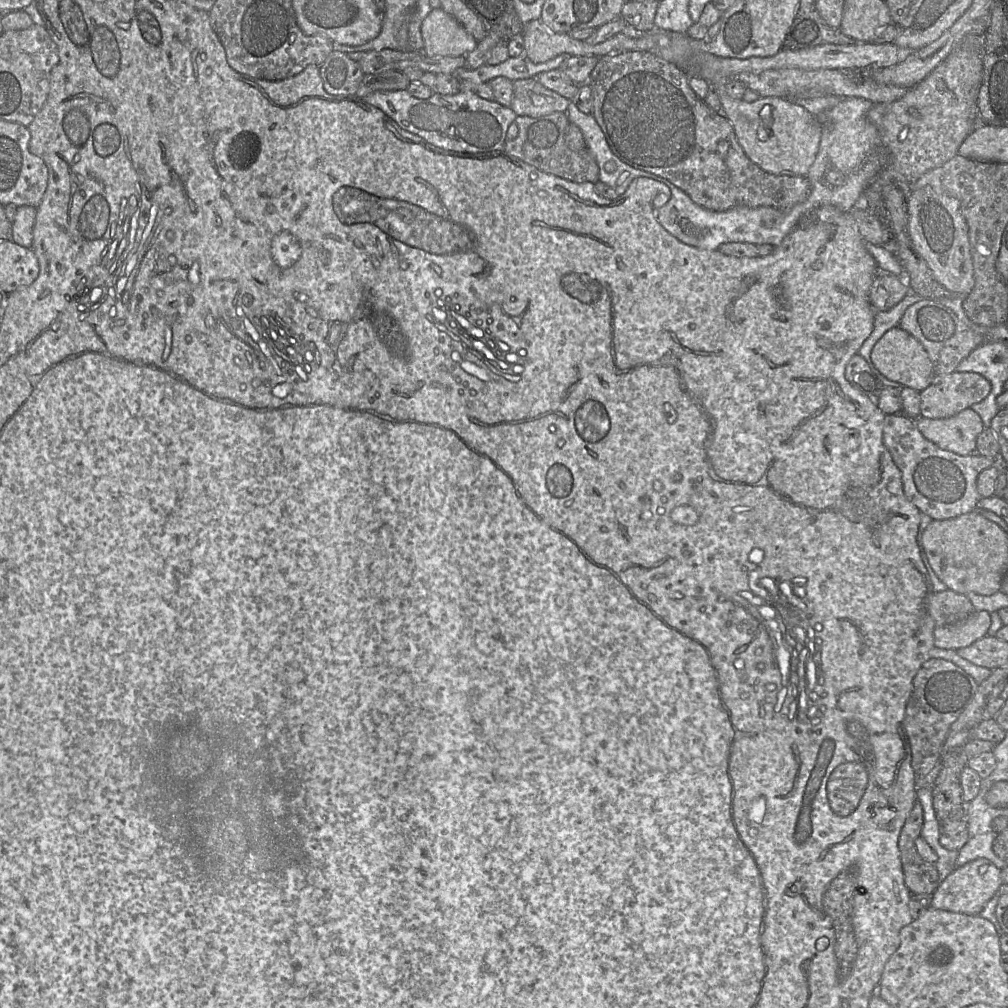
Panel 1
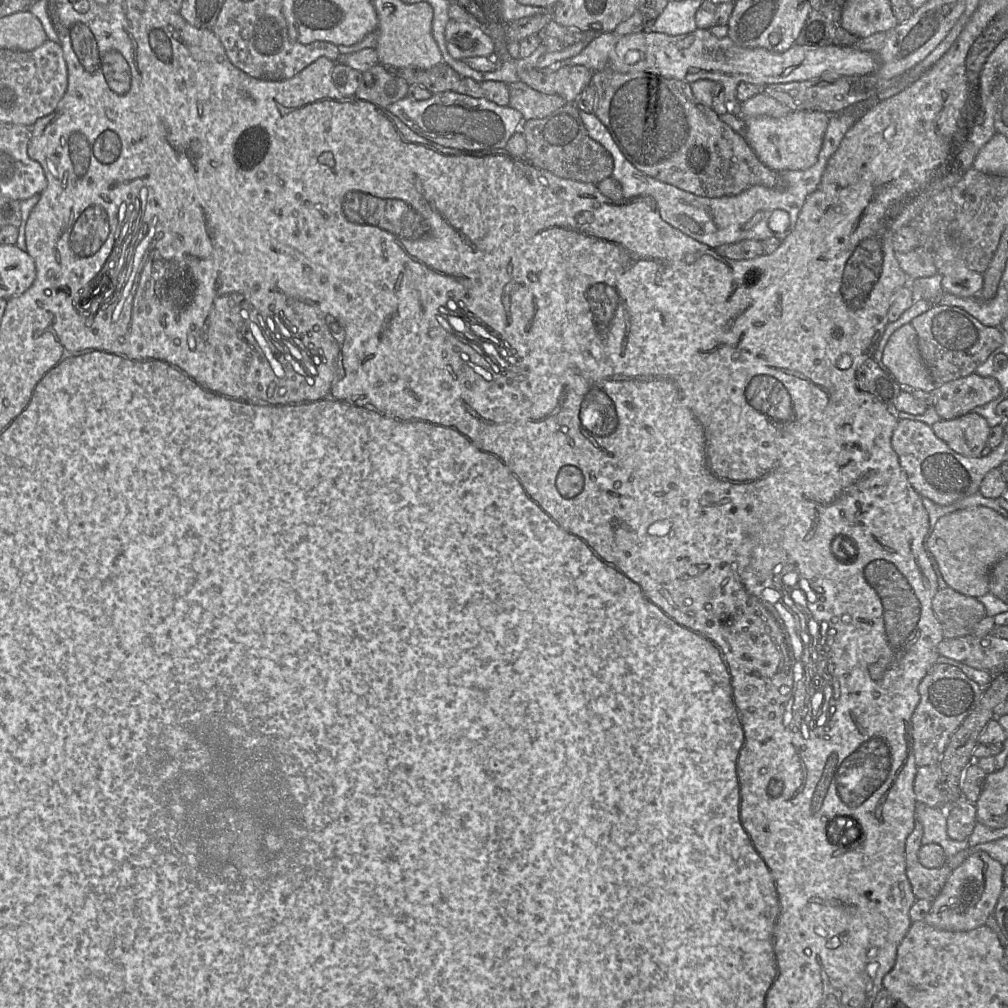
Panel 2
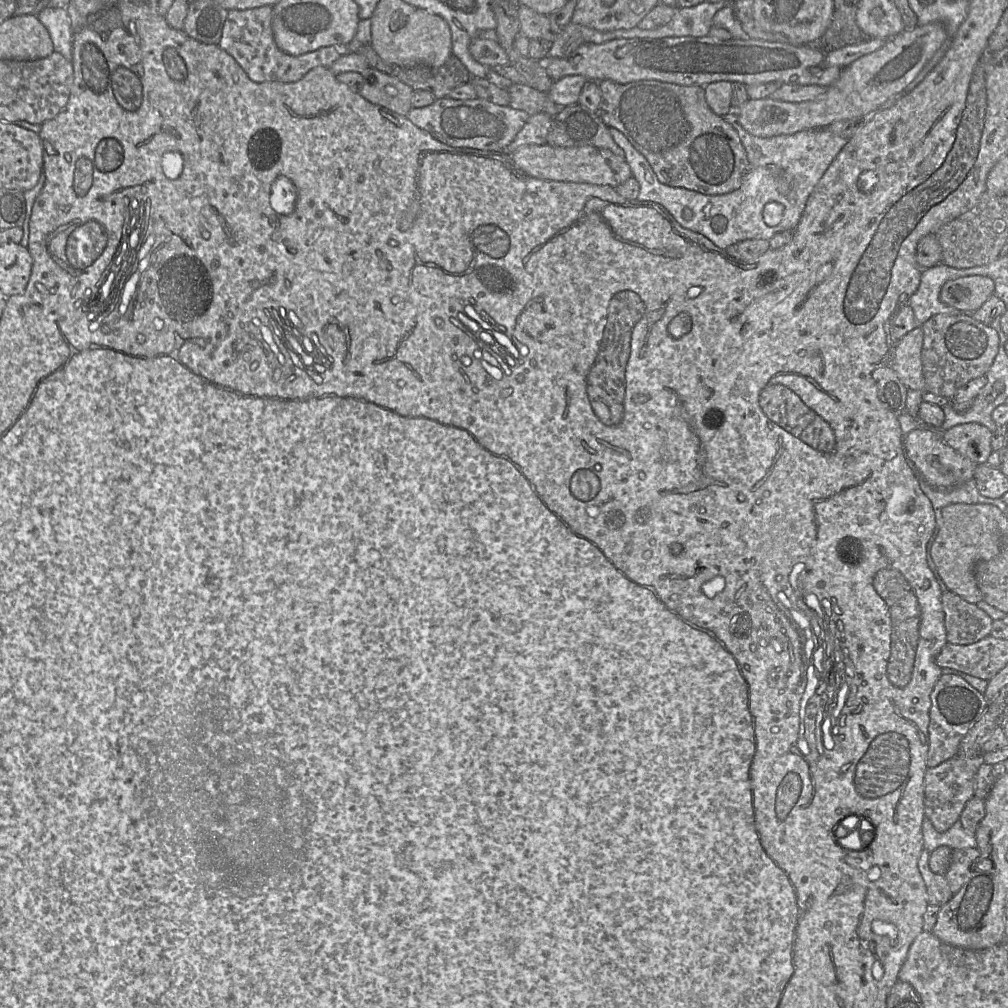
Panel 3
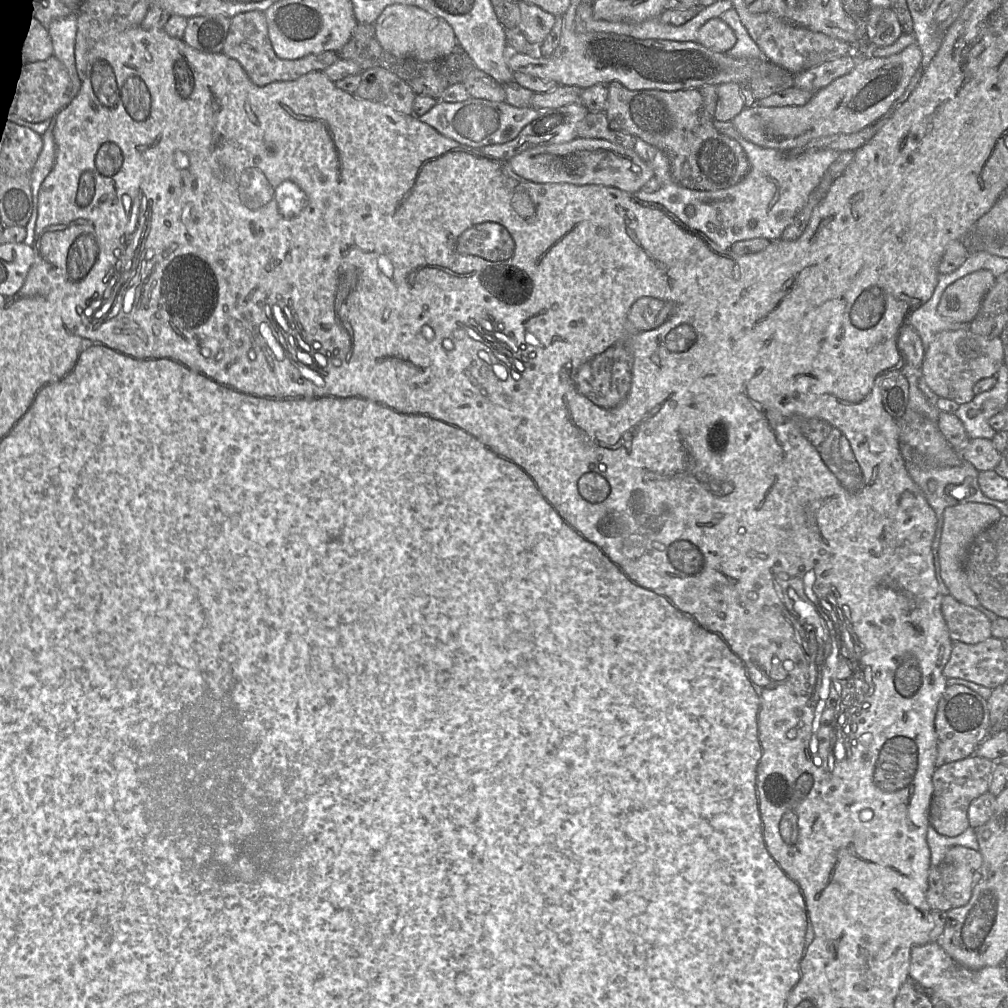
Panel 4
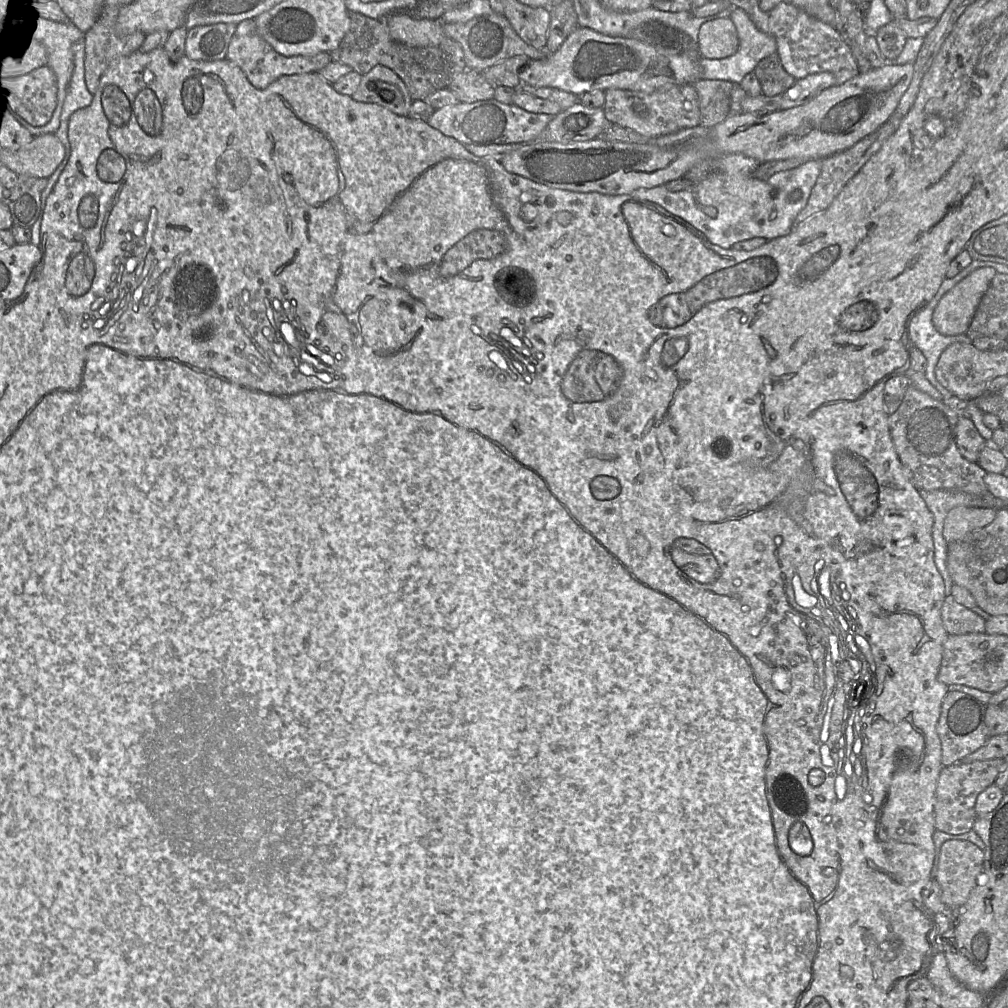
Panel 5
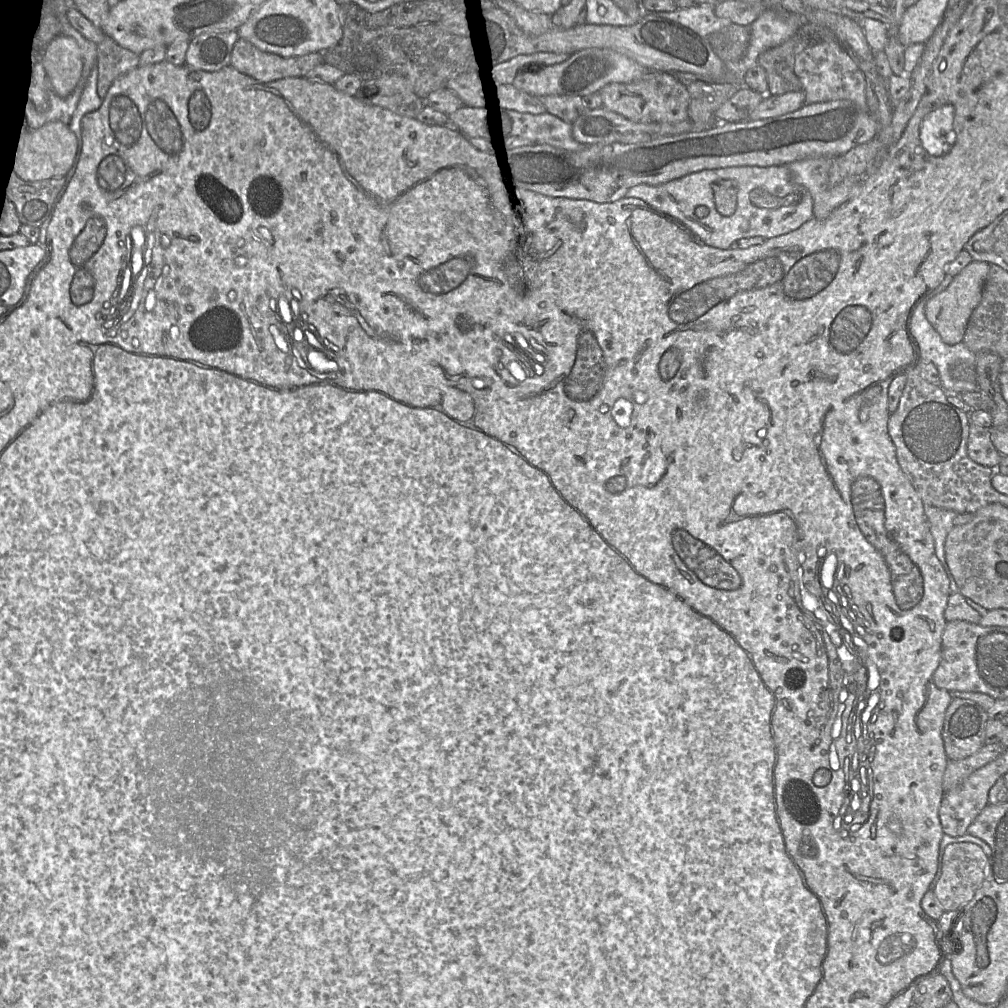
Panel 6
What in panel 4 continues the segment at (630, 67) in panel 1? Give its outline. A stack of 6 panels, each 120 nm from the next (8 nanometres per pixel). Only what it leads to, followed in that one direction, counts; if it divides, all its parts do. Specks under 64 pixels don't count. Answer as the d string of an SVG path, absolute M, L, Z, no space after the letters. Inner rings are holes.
M611 82L607 89L605 114L610 128L631 134L661 150L669 159L672 179L679 186L715 191L735 185L748 173L750 164L744 149L738 141L715 128L715 119L706 112L703 97L697 88L678 91L629 90L618 82Z

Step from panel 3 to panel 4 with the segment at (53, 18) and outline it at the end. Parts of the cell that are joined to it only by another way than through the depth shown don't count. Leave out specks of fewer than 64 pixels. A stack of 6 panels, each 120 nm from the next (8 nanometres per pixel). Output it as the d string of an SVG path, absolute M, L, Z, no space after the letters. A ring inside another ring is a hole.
M75 13L52 23L49 32L53 42L54 57L64 65L69 75L69 99L71 101L81 88L81 80L76 72L74 54L77 32Z

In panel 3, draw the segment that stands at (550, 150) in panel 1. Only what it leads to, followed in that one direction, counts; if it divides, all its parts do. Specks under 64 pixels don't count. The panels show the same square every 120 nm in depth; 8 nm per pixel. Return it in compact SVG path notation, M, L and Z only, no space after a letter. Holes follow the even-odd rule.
M579 103L560 108L553 117L546 144L554 147L591 145L609 150L619 157L625 155L599 113L591 112Z

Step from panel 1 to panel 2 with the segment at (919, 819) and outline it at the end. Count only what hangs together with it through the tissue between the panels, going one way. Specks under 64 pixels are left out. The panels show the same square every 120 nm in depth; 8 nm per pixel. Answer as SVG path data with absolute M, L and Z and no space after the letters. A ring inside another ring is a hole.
M916 821L914 829L906 839L906 874L917 899L930 900L939 895L952 869L947 863L939 868L926 868L918 858L922 844L923 826Z

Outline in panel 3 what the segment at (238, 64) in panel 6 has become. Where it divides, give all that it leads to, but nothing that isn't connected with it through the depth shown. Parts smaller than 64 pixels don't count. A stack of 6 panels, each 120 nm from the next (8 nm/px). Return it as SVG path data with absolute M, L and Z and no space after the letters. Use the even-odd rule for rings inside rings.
M262 6L245 10L230 10L224 22L219 47L232 56L250 80L256 83L299 81L310 70L318 66L330 68L343 51L328 46L299 56L291 56L276 45L272 31L272 6Z

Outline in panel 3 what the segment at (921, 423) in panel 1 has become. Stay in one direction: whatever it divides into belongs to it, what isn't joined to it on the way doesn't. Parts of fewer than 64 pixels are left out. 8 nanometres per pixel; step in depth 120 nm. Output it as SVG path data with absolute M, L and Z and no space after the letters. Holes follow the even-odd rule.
M971 422L938 430L946 444L975 464L984 464L990 459L992 432L986 426Z

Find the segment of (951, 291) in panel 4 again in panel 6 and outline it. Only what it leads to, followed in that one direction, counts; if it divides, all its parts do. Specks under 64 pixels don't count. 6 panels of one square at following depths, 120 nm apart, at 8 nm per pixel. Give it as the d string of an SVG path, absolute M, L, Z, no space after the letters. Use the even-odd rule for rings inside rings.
M972 260L956 275L949 286L931 297L925 305L925 315L942 341L948 345L963 342L969 318L982 300L982 291L989 273L990 264Z

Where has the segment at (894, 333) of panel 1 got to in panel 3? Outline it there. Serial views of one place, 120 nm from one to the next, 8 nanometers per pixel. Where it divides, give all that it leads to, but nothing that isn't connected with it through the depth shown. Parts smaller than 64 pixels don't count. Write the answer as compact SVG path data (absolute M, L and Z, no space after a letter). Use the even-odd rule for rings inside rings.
M918 325L895 345L891 368L907 389L926 392L922 370L923 331Z

